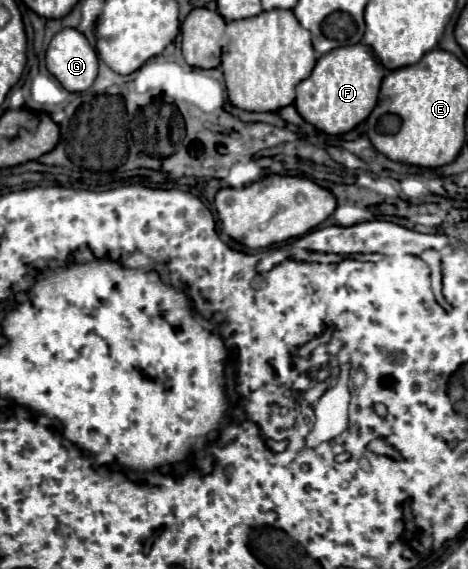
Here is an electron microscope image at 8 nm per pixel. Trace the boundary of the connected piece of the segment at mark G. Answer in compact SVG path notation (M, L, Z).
M62 29L48 45L46 67L66 91L82 93L98 75L98 55L80 31Z

